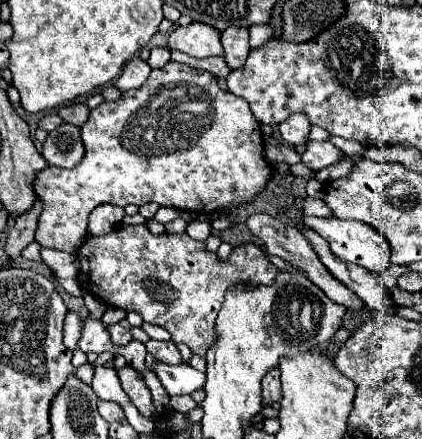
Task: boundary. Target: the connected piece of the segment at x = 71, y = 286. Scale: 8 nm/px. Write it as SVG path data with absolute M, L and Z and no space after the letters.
M55 279L55 283L69 295L83 295L83 289L77 279Z

